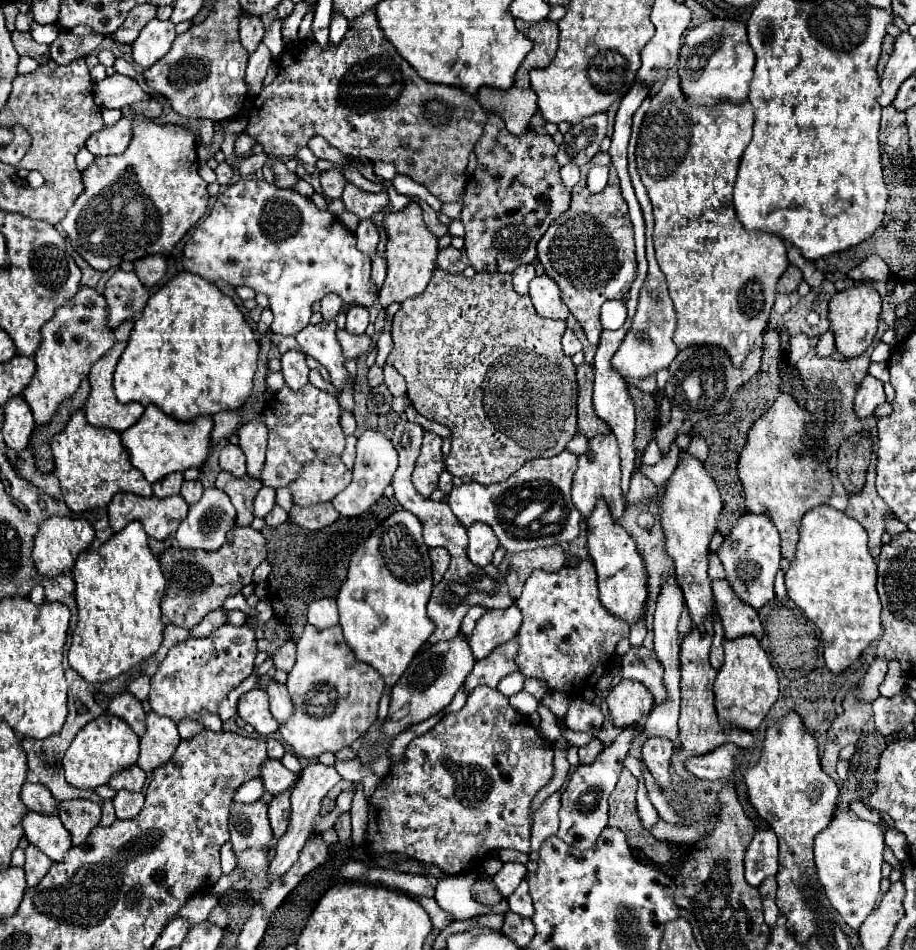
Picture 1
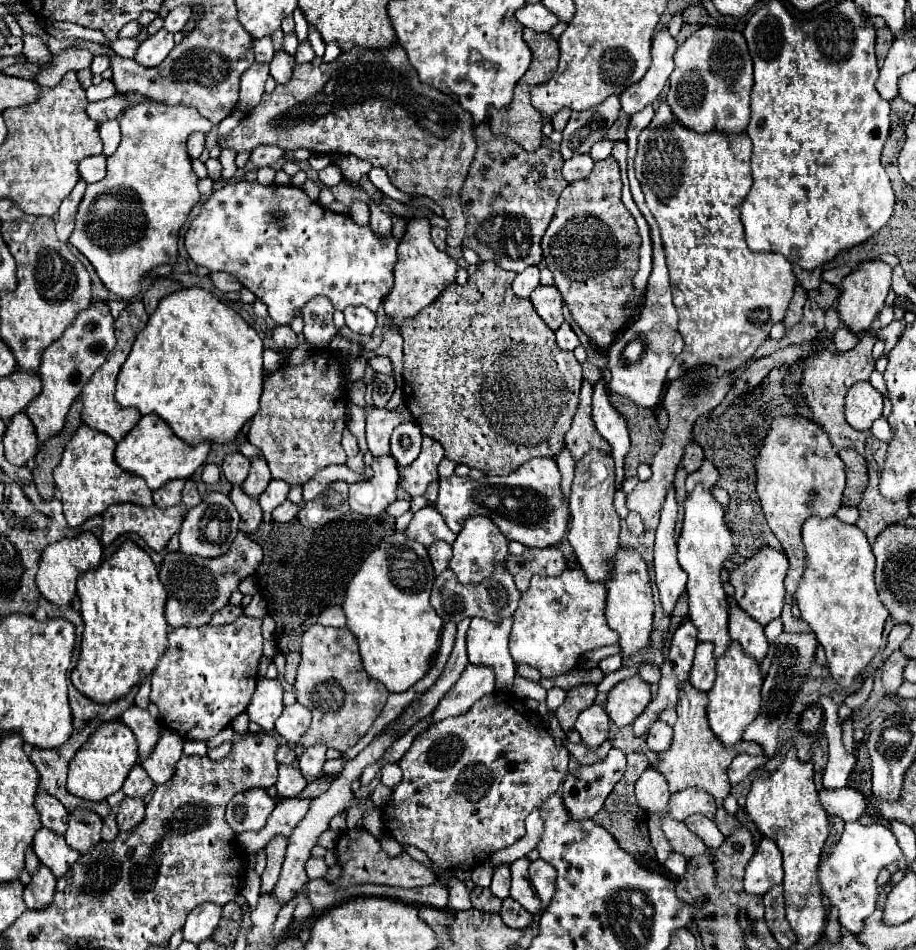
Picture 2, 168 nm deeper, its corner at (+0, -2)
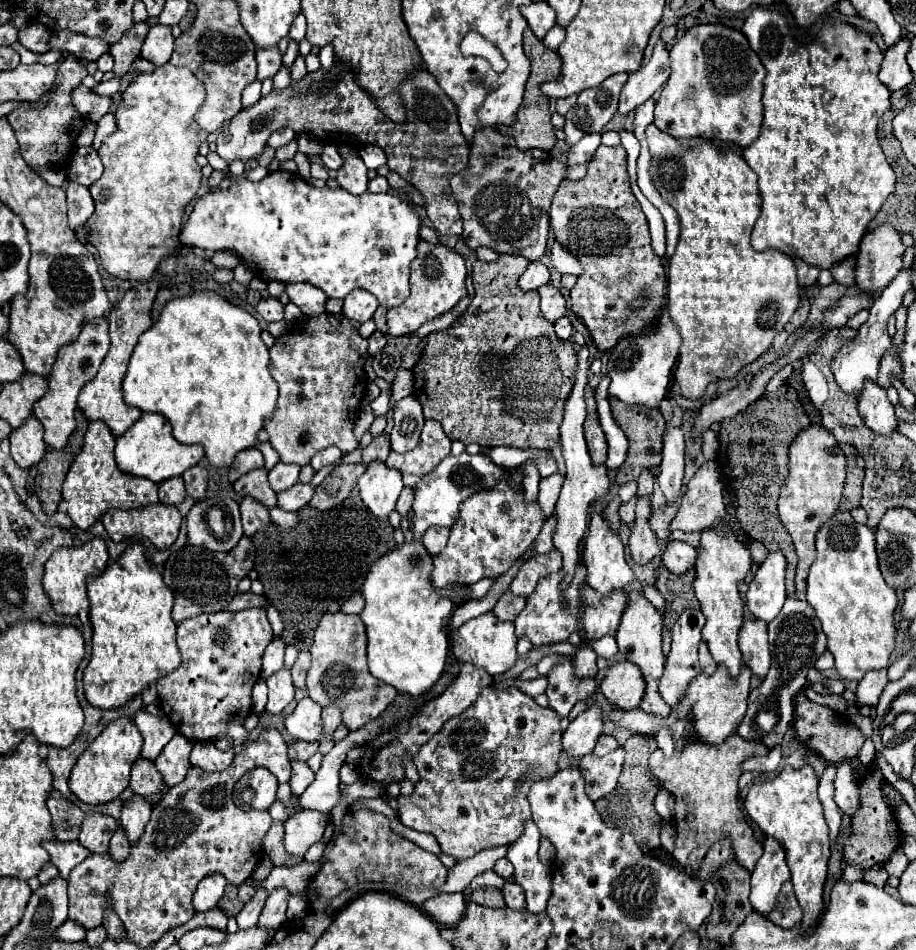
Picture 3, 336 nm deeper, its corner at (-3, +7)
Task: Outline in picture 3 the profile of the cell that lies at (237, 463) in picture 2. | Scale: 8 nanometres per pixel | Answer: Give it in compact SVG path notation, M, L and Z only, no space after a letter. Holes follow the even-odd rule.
M250 448L250 450L244 450L236 456L234 464L230 466L228 474L230 474L230 480L238 480L240 476L244 476L246 472L254 470L254 468L262 468L264 466L264 458L262 458L262 452L258 448Z

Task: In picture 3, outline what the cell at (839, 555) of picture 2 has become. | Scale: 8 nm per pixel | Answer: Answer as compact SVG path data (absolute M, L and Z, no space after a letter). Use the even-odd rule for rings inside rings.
M836 512L822 530L816 534L816 550L818 558L810 566L808 574L808 590L806 600L816 610L818 620L822 622L822 630L828 636L828 650L836 660L836 670L842 680L862 680L870 670L884 670L888 668L888 658L894 650L896 638L896 624L894 612L898 606L898 592L892 590L884 582L884 576L878 568L878 556L874 546L874 532L854 522L850 512Z

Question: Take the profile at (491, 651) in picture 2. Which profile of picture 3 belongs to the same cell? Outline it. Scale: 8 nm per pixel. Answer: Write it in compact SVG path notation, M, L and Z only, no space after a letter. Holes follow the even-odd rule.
M486 612L478 618L464 622L460 628L450 632L452 656L460 664L474 664L476 668L486 670L490 676L508 672L516 664L516 634L512 622L500 622L492 612Z

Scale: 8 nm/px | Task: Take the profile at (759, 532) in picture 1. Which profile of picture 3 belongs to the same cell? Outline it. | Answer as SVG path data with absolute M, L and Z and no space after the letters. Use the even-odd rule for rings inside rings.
M770 552L768 558L760 564L754 580L750 582L750 592L746 594L748 610L762 622L770 622L778 616L784 600L784 574L786 558L782 552Z

